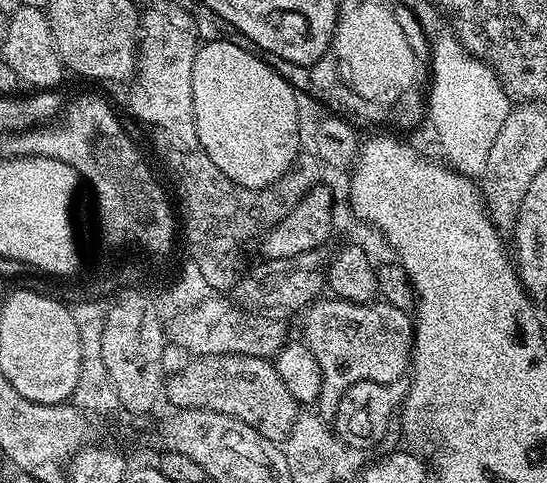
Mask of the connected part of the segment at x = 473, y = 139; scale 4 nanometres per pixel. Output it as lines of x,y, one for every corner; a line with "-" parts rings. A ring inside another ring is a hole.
440,34
430,46
430,89
426,94
426,116
436,118
436,130
444,138
448,163
460,171
476,170
486,156
513,108
504,86
489,63
468,53
456,35

